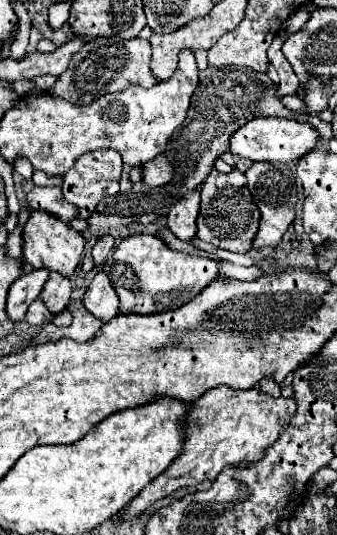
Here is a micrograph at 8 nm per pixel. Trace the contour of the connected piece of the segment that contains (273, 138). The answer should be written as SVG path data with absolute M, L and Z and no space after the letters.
M257 117L245 123L231 137L231 153L237 153L251 161L297 161L315 147L317 139L319 133L309 123L281 117Z

